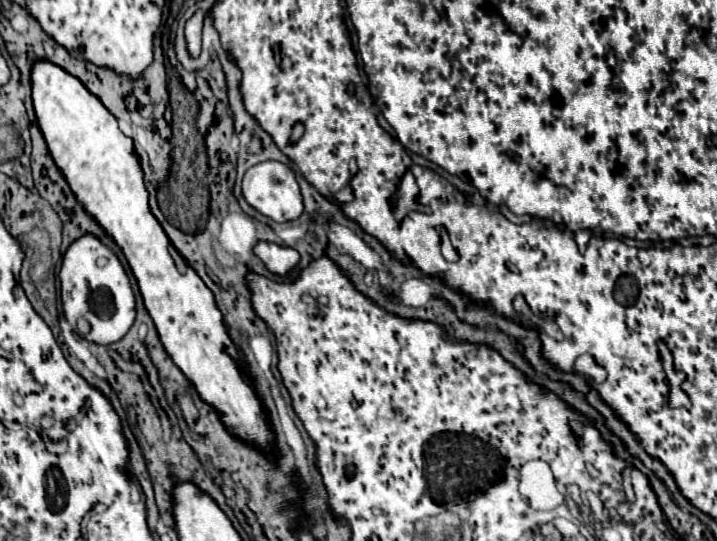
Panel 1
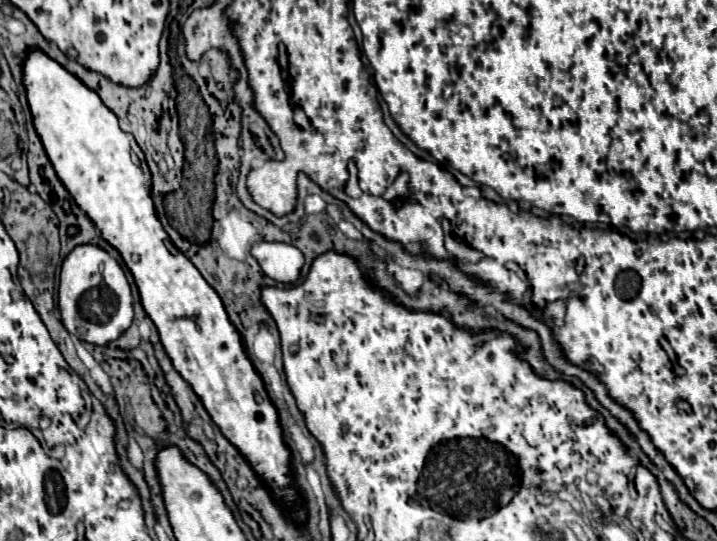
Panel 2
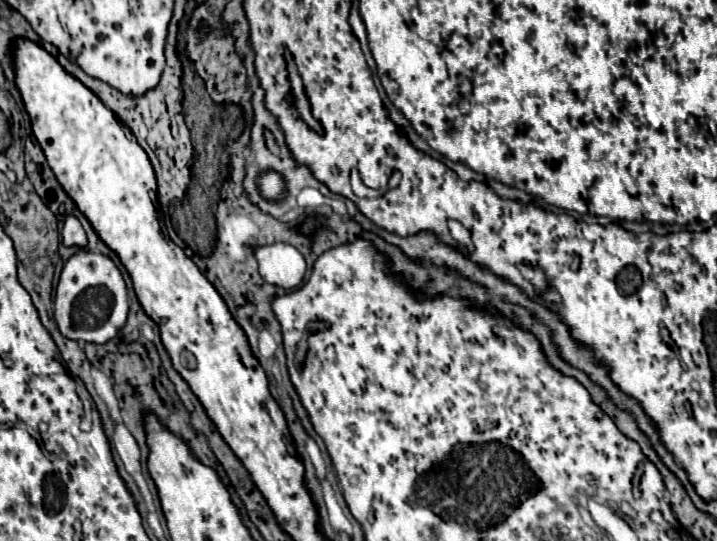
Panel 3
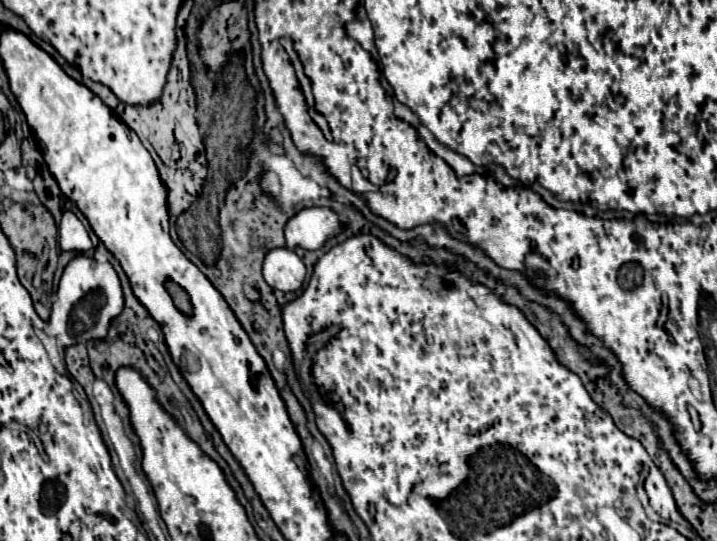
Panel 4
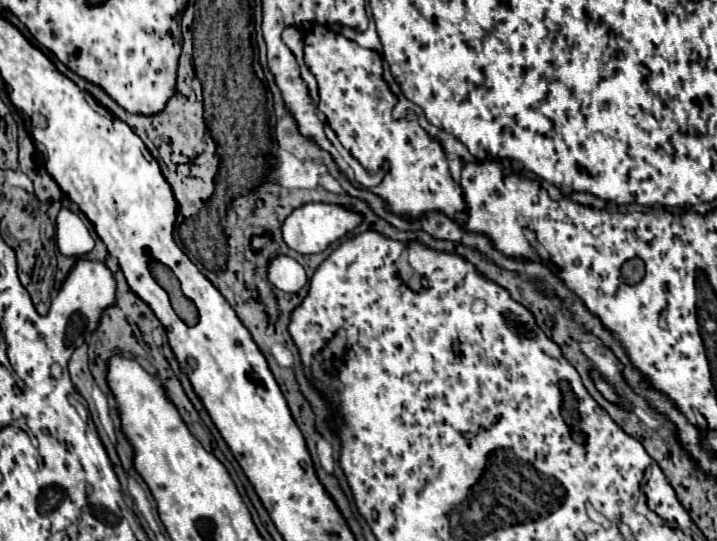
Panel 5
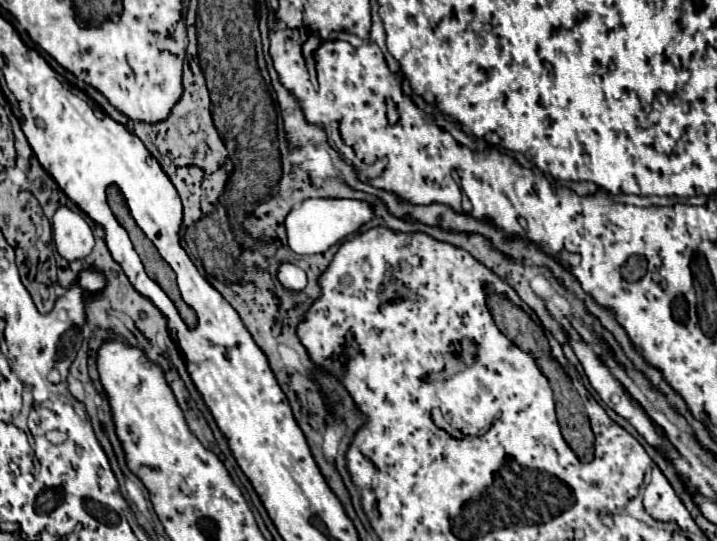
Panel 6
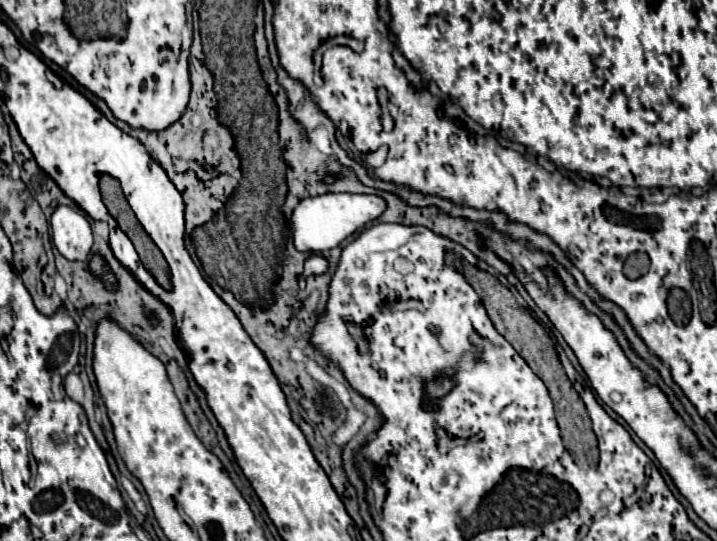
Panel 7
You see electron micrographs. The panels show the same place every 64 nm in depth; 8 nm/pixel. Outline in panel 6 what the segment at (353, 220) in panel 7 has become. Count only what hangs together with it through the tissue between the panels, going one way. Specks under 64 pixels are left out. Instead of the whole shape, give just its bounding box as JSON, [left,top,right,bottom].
[286,198,372,256]

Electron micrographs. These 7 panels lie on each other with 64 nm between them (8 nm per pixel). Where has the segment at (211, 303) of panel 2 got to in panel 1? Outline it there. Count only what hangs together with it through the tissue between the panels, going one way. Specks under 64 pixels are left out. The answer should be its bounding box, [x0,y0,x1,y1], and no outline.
[32,60,274,450]

